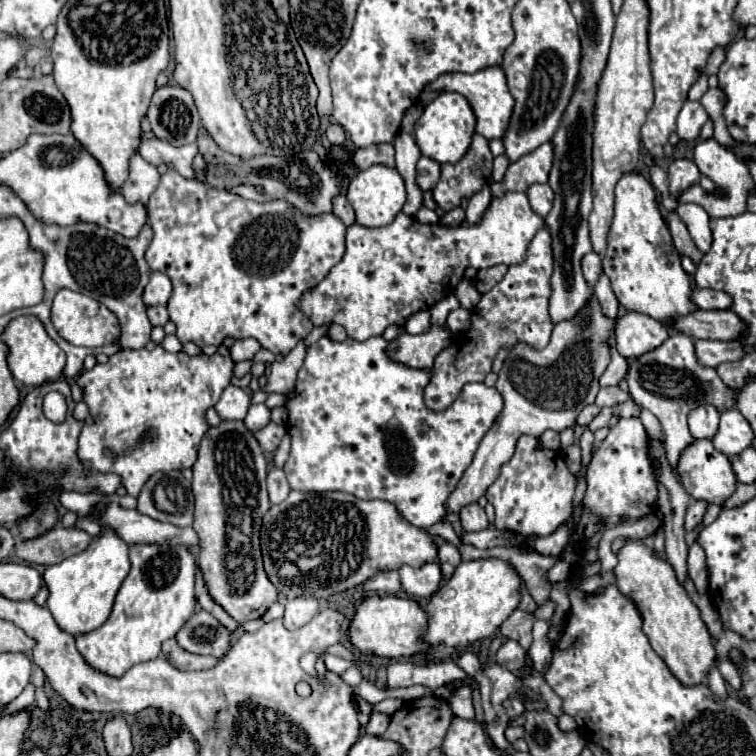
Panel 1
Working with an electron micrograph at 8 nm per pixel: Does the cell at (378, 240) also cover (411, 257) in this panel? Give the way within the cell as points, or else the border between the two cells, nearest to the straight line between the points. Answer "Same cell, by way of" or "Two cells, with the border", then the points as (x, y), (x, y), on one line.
Same cell, by way of (397, 243)

